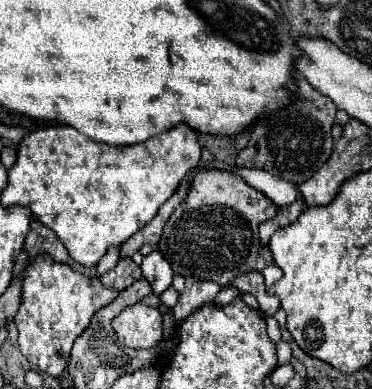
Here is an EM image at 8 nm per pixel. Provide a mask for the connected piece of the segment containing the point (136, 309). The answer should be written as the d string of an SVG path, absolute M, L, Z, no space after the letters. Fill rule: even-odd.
M135 303L113 319L113 329L121 343L131 349L151 349L161 341L163 317L157 307Z

